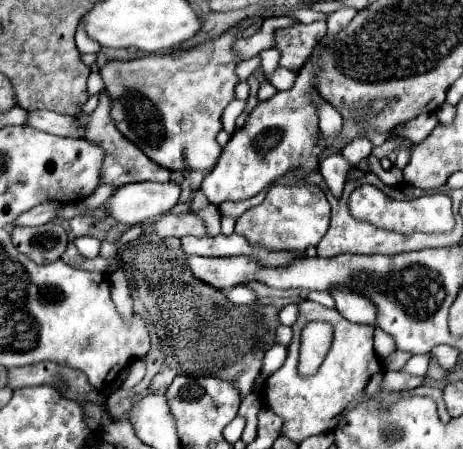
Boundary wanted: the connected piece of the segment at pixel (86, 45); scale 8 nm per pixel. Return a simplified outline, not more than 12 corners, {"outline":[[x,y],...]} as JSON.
{"outline":[[76,31],[76,47],[80,53],[98,53],[100,45],[92,43],[84,35]]}

